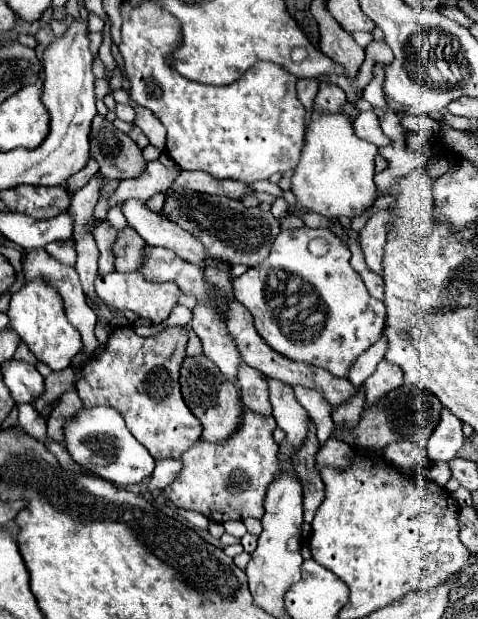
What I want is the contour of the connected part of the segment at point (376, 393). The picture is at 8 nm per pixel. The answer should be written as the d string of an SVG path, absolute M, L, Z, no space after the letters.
M381 361L375 369L375 373L363 383L365 393L367 393L367 403L375 403L377 399L381 399L385 393L397 389L403 385L403 373L401 367L389 363L389 361Z

